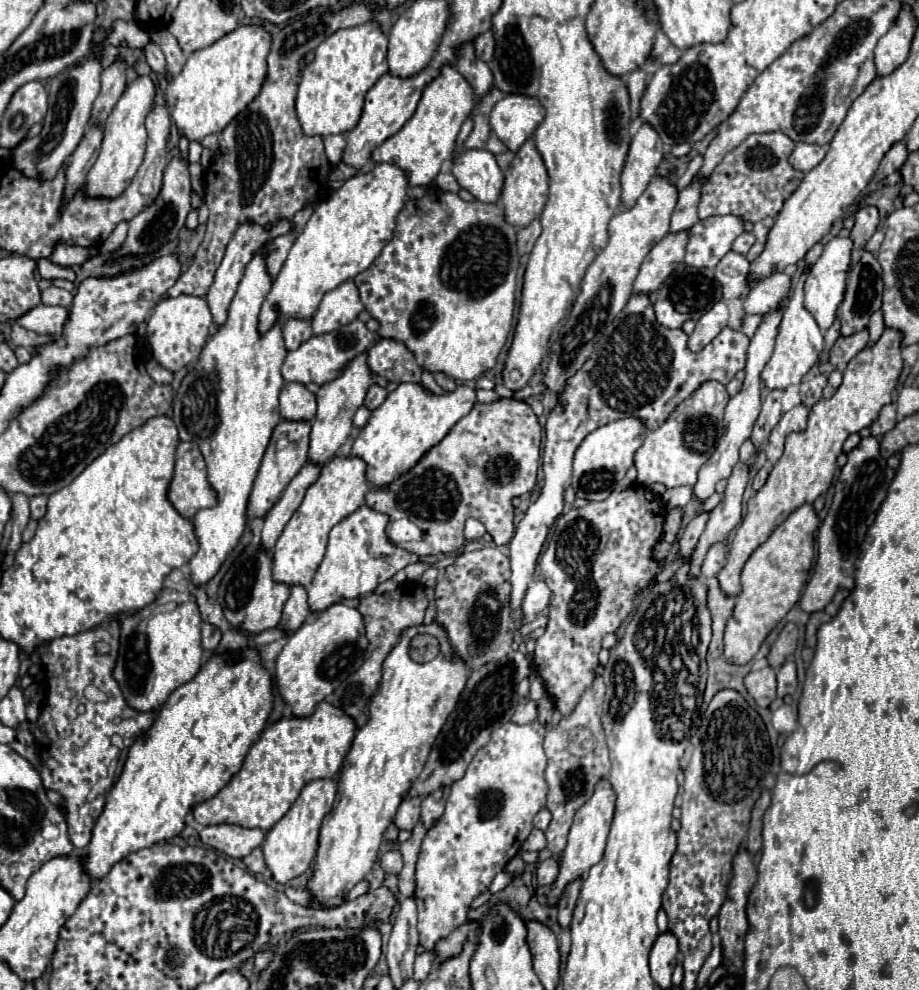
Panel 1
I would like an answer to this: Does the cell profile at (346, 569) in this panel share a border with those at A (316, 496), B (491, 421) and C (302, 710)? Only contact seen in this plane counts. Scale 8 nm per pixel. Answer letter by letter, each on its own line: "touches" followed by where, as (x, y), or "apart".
A: touches (328, 537)
B: touches (377, 510)
C: touches (328, 606)

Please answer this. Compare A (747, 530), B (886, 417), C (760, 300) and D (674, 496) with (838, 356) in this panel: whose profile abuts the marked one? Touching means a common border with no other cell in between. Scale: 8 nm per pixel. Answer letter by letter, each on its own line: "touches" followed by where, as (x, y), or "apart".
A: touches (853, 356)
B: apart
C: apart
D: apart

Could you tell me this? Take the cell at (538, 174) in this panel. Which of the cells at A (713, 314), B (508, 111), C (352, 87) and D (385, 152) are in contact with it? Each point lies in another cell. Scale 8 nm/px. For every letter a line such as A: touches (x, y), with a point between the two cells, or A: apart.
A: apart
B: touches (522, 144)
C: apart
D: apart

